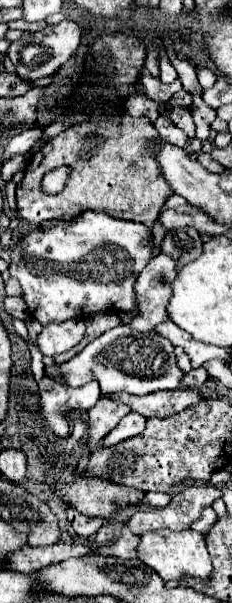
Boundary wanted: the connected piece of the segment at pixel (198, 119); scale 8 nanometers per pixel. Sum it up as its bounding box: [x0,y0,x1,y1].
[191,93,216,141]

